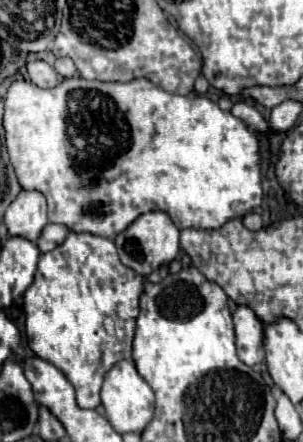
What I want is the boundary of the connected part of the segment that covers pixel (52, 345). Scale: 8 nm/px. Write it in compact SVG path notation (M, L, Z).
M69 232L63 244L41 256L35 280L23 294L27 344L39 358L51 362L69 378L69 382L75 386L77 404L81 408L97 408L101 404L99 390L105 374L119 360L131 356L141 290L143 276L119 262L117 248L109 238Z

